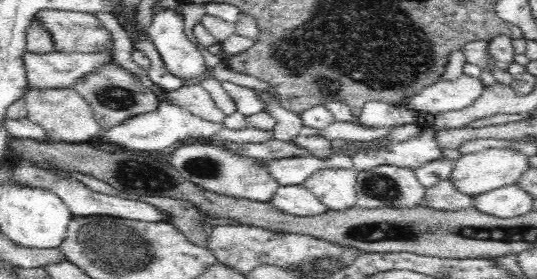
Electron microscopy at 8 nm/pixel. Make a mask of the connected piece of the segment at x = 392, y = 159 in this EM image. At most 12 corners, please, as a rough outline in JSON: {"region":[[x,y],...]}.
{"region":[[428,127],[416,138],[351,156],[356,171],[445,160]]}

